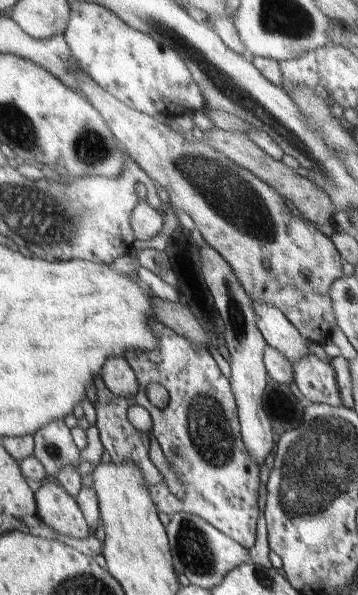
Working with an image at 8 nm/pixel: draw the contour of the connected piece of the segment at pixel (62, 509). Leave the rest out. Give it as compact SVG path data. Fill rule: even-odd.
M56 480L43 482L35 494L38 516L50 527L74 539L83 540L89 537L91 530L81 506Z

